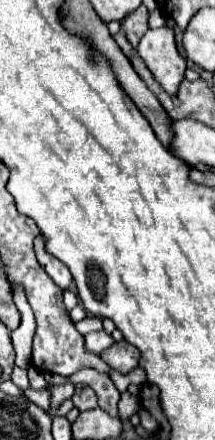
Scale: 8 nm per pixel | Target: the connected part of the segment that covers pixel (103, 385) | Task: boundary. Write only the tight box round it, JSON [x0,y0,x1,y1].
[45,368,119,418]

